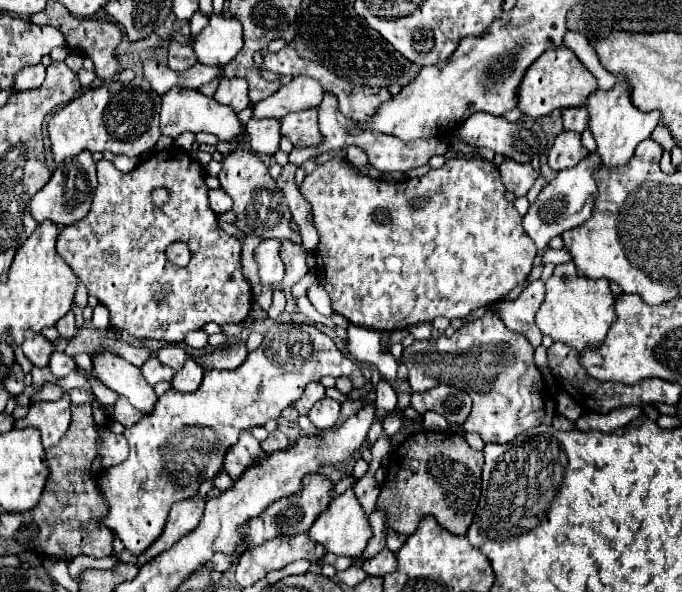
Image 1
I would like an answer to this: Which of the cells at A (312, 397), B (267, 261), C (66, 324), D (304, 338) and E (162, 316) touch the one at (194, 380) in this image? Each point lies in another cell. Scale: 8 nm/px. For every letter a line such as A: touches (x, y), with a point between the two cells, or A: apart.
A: apart
B: apart
C: apart
D: touches (190, 391)
E: apart

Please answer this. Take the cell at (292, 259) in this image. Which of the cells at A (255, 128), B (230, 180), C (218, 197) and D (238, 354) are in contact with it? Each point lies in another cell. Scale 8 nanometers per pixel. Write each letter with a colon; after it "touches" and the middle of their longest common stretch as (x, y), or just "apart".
A: apart
B: touches (291, 241)
C: apart
D: apart

